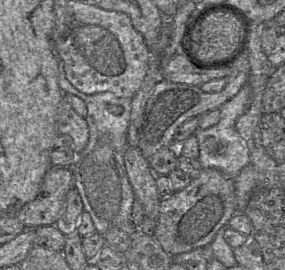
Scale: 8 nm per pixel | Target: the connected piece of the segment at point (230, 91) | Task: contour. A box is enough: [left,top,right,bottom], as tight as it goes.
[137,51,249,159]

